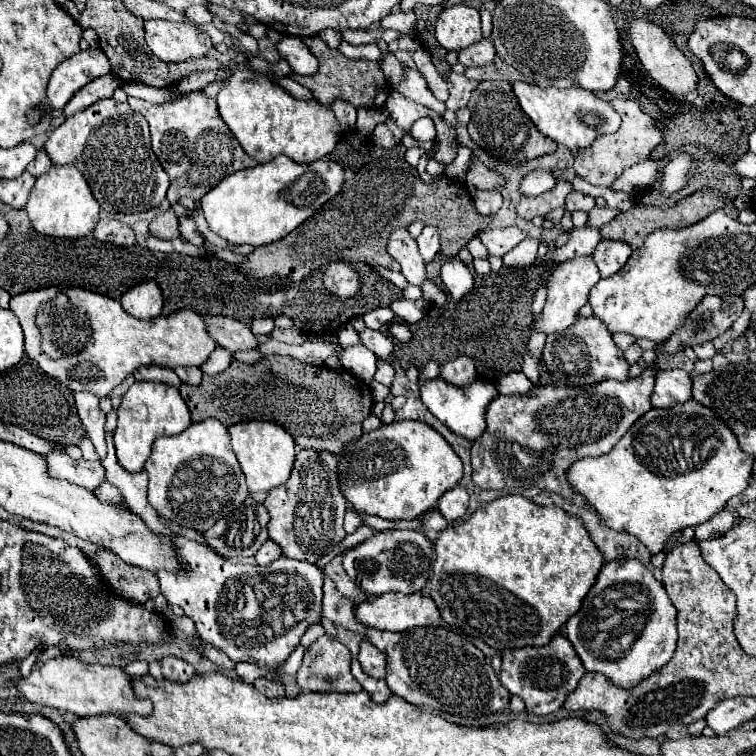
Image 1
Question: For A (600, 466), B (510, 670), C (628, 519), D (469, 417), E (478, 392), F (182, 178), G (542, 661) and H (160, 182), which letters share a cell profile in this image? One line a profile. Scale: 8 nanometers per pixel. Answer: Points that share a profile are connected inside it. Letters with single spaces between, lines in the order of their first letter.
A C
B G
D E
F
H

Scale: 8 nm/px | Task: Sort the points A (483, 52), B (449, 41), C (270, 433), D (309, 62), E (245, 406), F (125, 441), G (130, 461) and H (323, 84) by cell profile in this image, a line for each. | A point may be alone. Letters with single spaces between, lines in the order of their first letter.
A
B
C
D
E
F G
H

